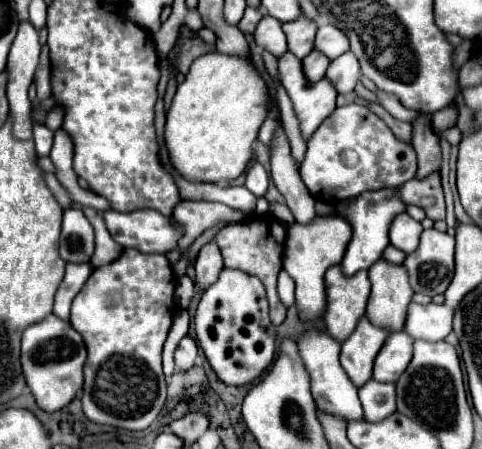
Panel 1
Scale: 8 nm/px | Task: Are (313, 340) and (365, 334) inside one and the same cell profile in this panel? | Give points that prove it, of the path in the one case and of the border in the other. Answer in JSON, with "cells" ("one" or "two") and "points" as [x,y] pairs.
{"cells":"two","points":[[341,342],[340,363],[347,376],[354,383],[355,388],[358,388]]}

